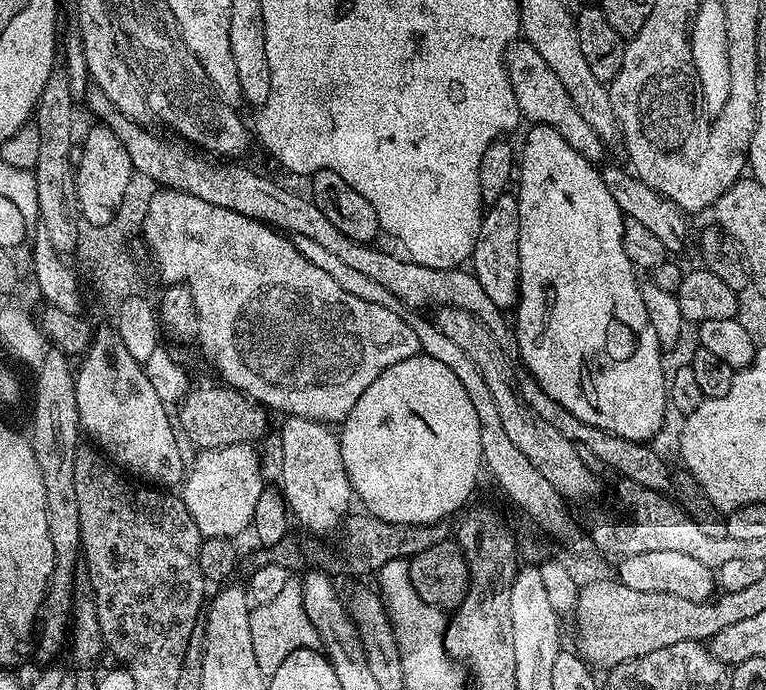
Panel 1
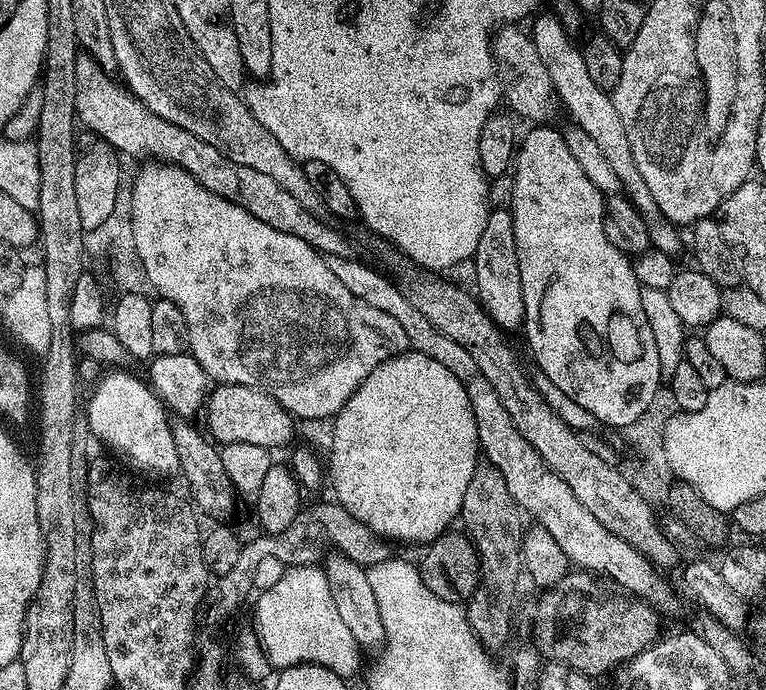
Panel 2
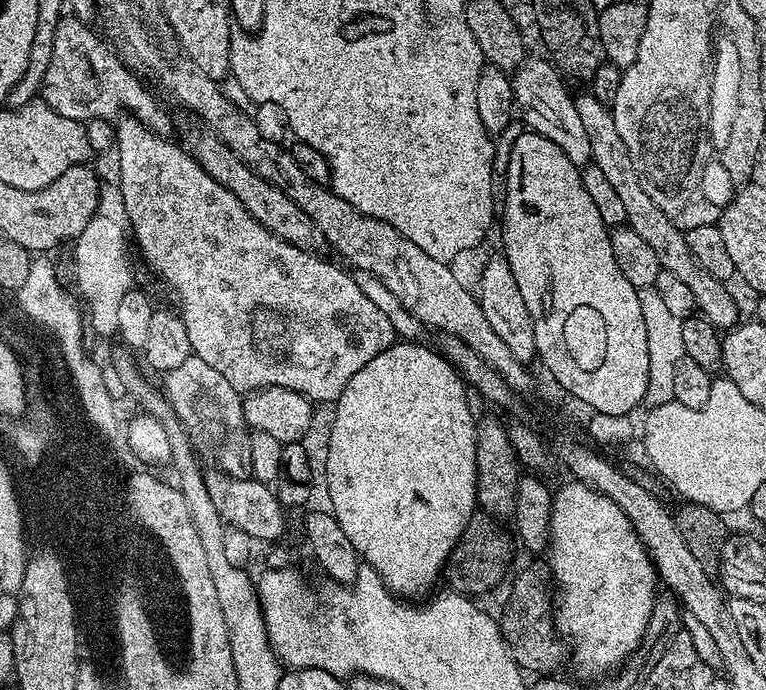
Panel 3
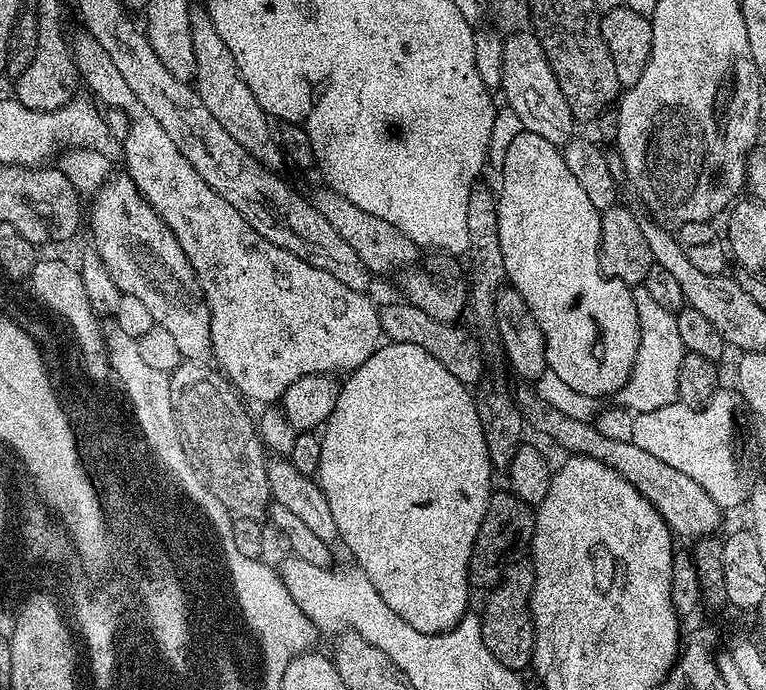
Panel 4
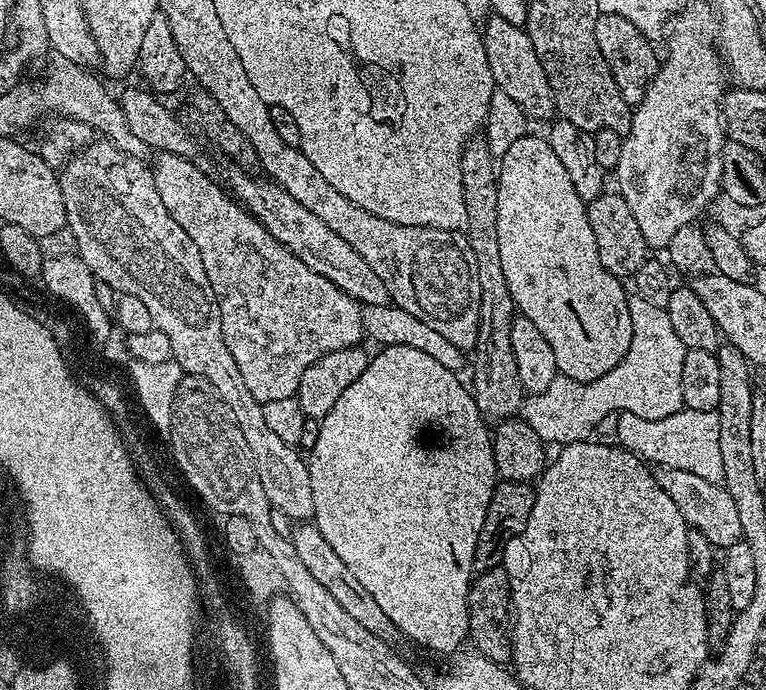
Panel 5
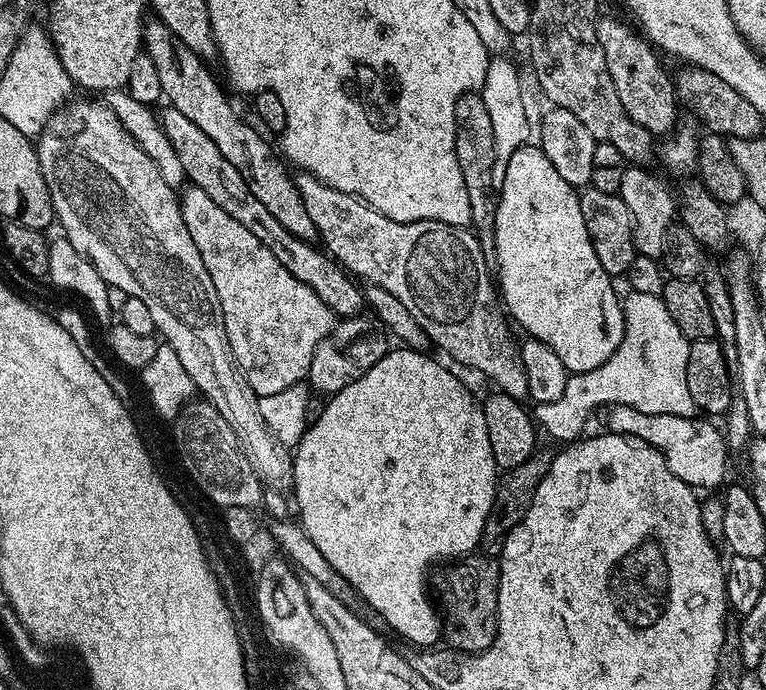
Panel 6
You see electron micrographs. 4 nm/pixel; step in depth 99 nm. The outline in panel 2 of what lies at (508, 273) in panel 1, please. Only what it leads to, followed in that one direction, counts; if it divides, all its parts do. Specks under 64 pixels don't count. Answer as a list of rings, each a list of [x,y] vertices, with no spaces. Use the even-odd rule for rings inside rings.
[[[493,207],[486,218],[486,230],[482,230],[482,238],[478,238],[478,250],[474,257],[476,264],[476,288],[475,295],[480,301],[480,305],[486,310],[486,314],[495,323],[497,328],[505,333],[519,333],[524,326],[524,315],[526,306],[522,298],[522,278],[518,274],[518,248],[514,246],[514,226],[512,225],[512,214],[507,207]]]

